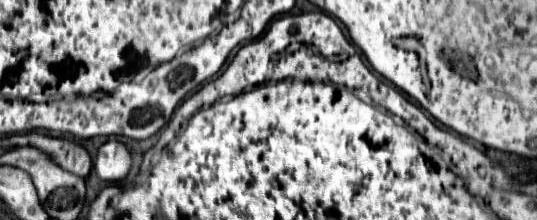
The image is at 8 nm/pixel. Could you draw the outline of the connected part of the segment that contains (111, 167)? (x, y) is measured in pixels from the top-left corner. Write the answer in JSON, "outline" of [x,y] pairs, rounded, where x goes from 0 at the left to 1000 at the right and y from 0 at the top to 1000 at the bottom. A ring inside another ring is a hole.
{"outline":[[[201,636],[197,655],[190,655],[182,673],[182,700],[175,727],[175,773],[186,818],[216,827],[238,791],[242,745],[246,745],[246,718],[242,718],[235,664],[220,636]]]}

